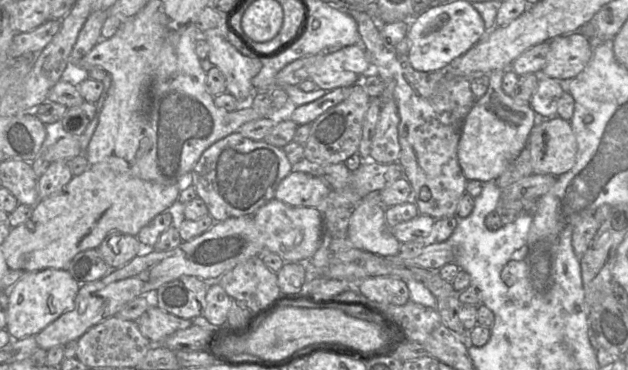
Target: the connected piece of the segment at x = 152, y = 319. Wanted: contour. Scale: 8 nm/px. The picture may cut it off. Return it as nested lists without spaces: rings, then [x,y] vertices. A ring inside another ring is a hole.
[[[150,306],[135,322],[152,345],[162,344],[169,335],[187,329],[193,324],[193,320],[177,317],[157,306]]]

